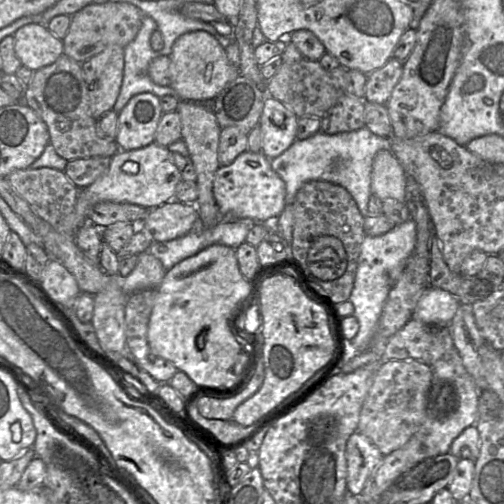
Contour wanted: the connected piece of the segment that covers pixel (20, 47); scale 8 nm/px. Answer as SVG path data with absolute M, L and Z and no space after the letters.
M31 23L13 35L14 50L22 65L33 72L53 64L64 54L63 41L46 25Z

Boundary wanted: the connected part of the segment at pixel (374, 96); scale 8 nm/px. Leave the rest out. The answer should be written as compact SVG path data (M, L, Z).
M391 57L385 65L368 74L364 99L367 102L386 105L402 75L402 67L398 59Z

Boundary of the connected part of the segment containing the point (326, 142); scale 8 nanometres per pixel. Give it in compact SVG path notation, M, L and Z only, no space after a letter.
M366 126L358 130L332 135L318 131L307 139L296 139L282 154L271 159L272 169L283 179L286 185L285 207L274 220L275 231L288 245L292 245L293 202L300 187L310 180L322 180L341 185L352 195L361 214L364 217L368 216L372 164L376 153L380 150L390 150L388 138L372 133Z

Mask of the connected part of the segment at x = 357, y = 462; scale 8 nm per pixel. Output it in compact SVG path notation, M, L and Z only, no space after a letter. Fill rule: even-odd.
M354 432L346 444L347 490L359 495L382 459L383 454L366 436Z

